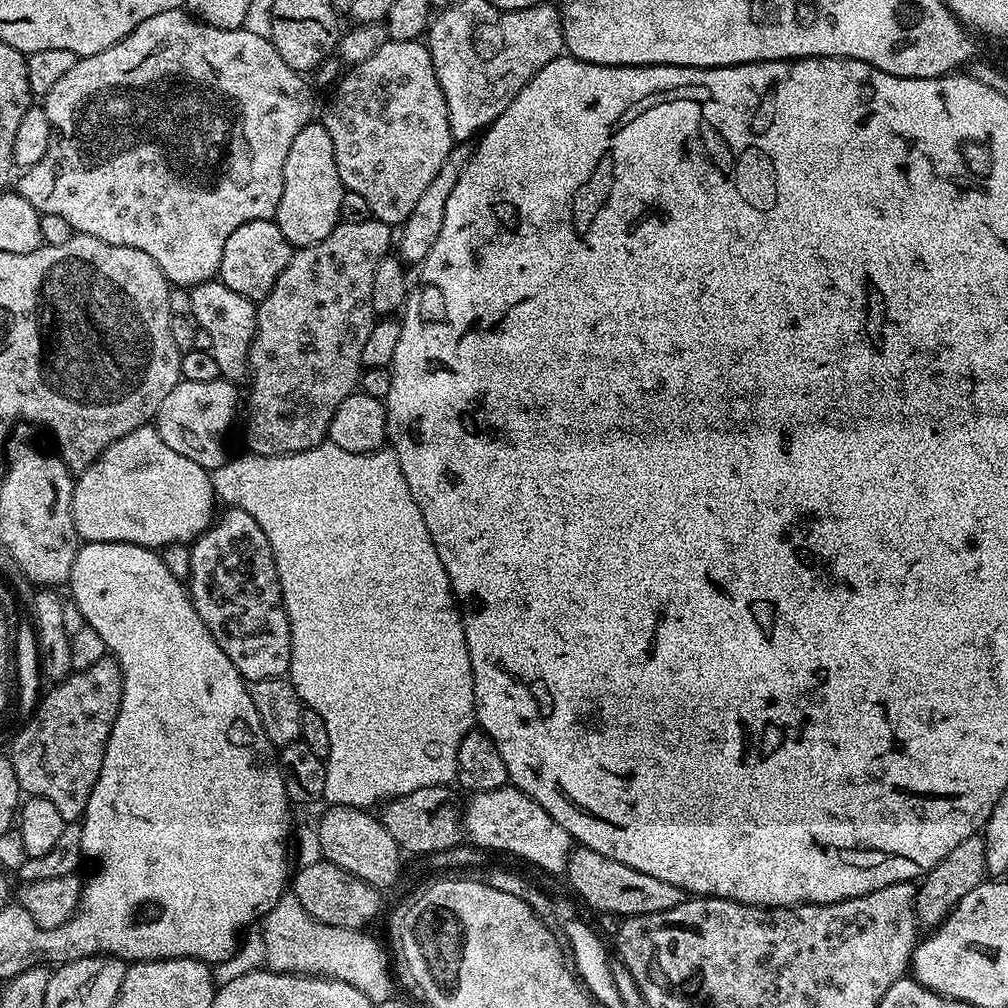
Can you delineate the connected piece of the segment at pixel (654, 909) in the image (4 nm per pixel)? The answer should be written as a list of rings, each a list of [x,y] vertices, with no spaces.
[[[579,846],[573,847],[568,856],[567,876],[569,886],[593,908],[593,913],[596,914],[608,912],[611,916],[621,918],[658,914],[662,910],[674,910],[674,906],[678,906],[686,899],[686,893],[671,882],[662,882],[662,878],[642,874],[642,870],[622,866],[622,862],[614,862],[594,850]]]

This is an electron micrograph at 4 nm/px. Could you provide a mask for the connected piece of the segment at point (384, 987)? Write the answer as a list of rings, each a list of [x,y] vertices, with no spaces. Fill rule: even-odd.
[[[281,895],[280,901],[263,917],[265,965],[274,972],[291,972],[294,976],[327,976],[341,980],[366,994],[373,1005],[393,999],[392,972],[384,948],[369,933],[354,928],[339,928],[318,922],[302,910],[298,898]]]

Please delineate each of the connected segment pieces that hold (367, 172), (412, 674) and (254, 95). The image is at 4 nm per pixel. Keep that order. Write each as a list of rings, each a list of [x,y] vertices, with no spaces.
[[[389,40],[366,62],[351,65],[348,73],[339,77],[336,89],[324,108],[322,123],[334,142],[334,158],[338,178],[347,191],[362,194],[370,205],[373,217],[393,226],[402,226],[410,218],[410,210],[418,206],[418,198],[426,186],[434,182],[438,170],[448,161],[454,141],[446,98],[434,74],[434,62],[428,53],[427,43],[420,40]]]
[[[327,442],[285,456],[243,455],[233,460],[232,457],[225,459],[220,468],[211,469],[212,491],[216,493],[217,501],[246,510],[250,518],[262,526],[262,534],[266,534],[274,554],[284,609],[290,622],[290,666],[286,676],[305,708],[314,710],[314,714],[319,714],[322,722],[326,722],[326,734],[330,738],[330,754],[324,761],[326,786],[323,799],[329,805],[372,810],[376,803],[379,805],[395,796],[414,794],[414,790],[422,790],[426,786],[451,785],[456,780],[458,746],[476,724],[474,678],[466,646],[464,617],[452,594],[442,558],[438,558],[438,550],[434,550],[430,530],[426,530],[422,510],[418,510],[414,502],[410,486],[406,486],[398,458],[391,450],[350,454],[350,450],[342,450]]]
[[[178,8],[166,10],[162,14],[154,14],[154,18],[146,18],[146,22],[142,22],[129,36],[122,38],[114,46],[110,46],[93,56],[79,57],[76,65],[42,97],[42,107],[52,127],[52,137],[46,146],[46,154],[42,160],[34,166],[23,169],[21,176],[24,177],[20,181],[18,181],[19,179],[15,181],[15,191],[19,192],[22,198],[26,198],[30,202],[30,206],[34,206],[37,212],[41,214],[58,214],[62,218],[66,218],[66,222],[70,222],[70,226],[77,233],[93,236],[102,242],[110,242],[114,246],[130,246],[150,254],[150,258],[154,258],[154,262],[158,262],[158,266],[162,270],[162,274],[167,278],[169,285],[195,286],[201,284],[213,279],[219,273],[220,263],[222,262],[222,249],[226,246],[226,238],[230,238],[230,234],[234,234],[234,230],[238,230],[238,226],[242,226],[246,222],[270,220],[275,217],[278,202],[282,198],[282,170],[286,166],[286,154],[290,154],[290,145],[294,142],[294,137],[298,135],[298,130],[302,130],[302,126],[306,126],[313,119],[312,92],[308,89],[308,84],[304,80],[307,79],[301,73],[296,72],[290,66],[286,66],[286,62],[282,62],[282,54],[278,54],[278,50],[274,50],[272,41],[267,36],[250,34],[250,30],[246,30],[243,26],[238,28],[210,26],[195,15]]]

